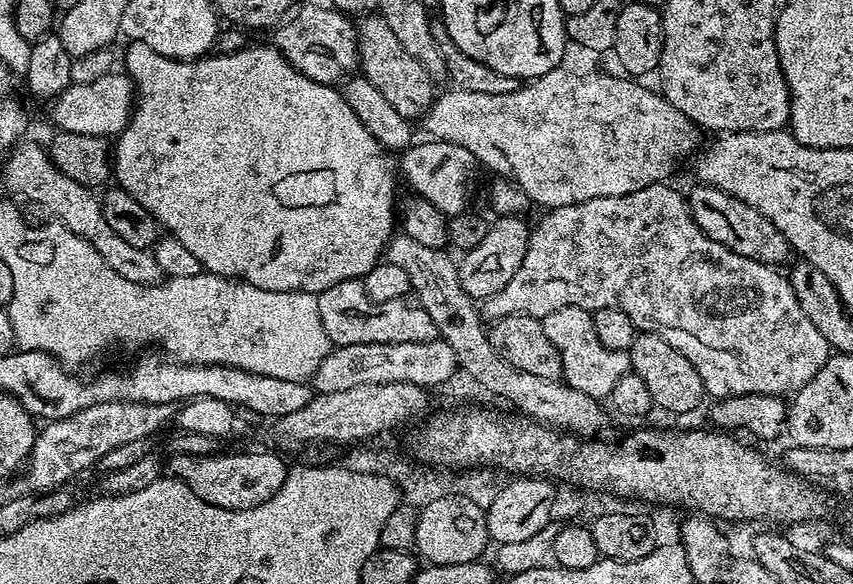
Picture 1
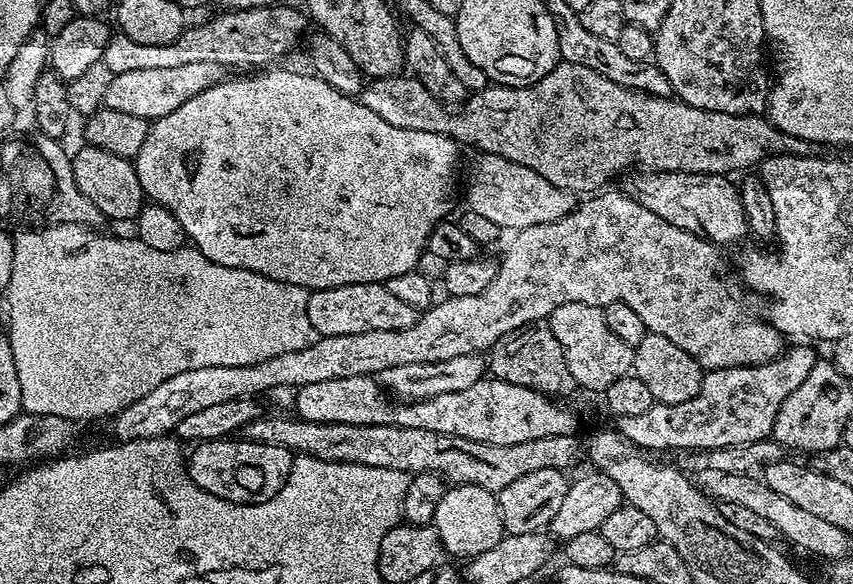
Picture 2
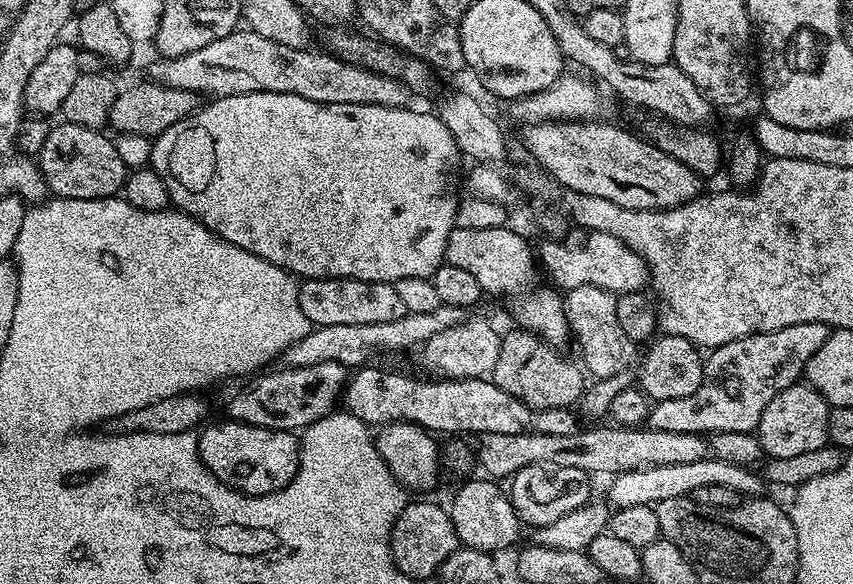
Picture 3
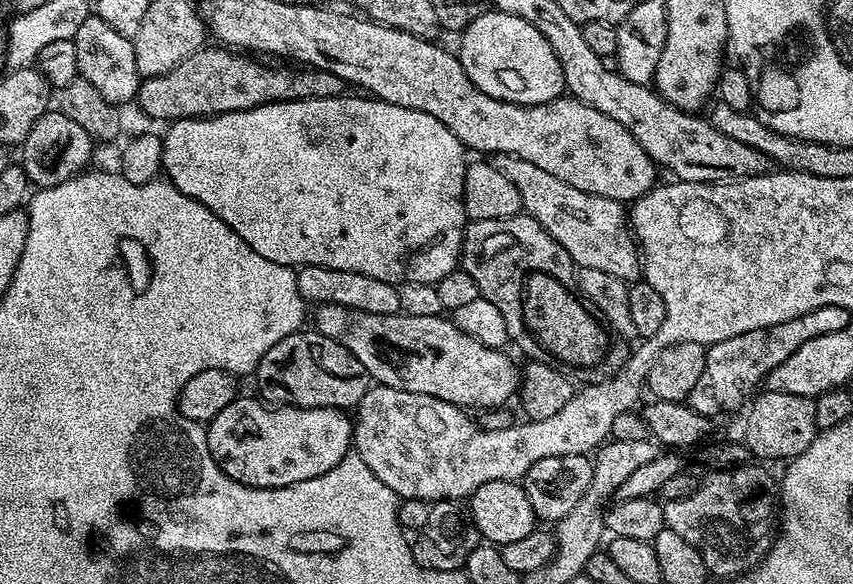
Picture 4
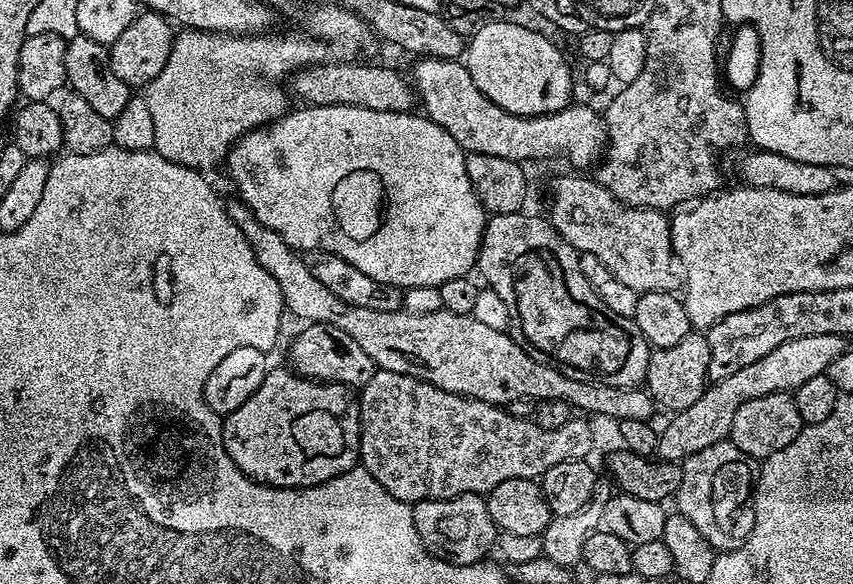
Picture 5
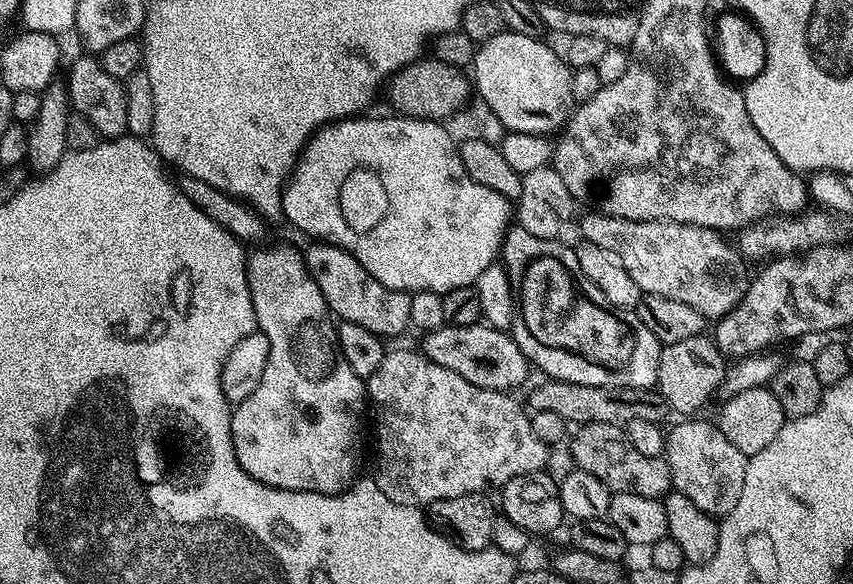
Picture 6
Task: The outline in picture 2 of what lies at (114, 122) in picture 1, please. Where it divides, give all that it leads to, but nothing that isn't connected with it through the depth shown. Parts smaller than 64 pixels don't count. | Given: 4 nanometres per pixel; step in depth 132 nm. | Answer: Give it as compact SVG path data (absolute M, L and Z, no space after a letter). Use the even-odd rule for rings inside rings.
M186 62L182 66L164 69L133 70L114 76L105 92L103 107L122 110L122 114L138 114L138 118L155 122L170 114L170 110L178 110L178 106L194 98L194 94L220 83L225 76L225 69L218 62Z

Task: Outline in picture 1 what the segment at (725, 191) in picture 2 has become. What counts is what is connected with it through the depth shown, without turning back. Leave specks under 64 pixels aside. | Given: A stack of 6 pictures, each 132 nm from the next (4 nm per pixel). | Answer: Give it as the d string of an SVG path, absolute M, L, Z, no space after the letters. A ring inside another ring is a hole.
M697 183L692 193L687 193L688 209L694 218L696 225L714 242L734 250L751 260L757 260L763 264L780 266L787 256L790 256L790 245L787 238L780 233L778 226L770 222L754 206L746 206L738 198L734 198L721 188L715 188L709 184Z

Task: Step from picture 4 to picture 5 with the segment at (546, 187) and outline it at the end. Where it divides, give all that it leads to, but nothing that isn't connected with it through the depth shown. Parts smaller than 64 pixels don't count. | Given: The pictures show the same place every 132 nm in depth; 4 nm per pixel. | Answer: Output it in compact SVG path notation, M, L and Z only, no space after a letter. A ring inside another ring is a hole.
M584 174L560 176L552 184L550 223L570 247L581 254L598 258L635 292L676 292L682 276L672 251L672 226L659 208L632 208L610 194L594 178Z

